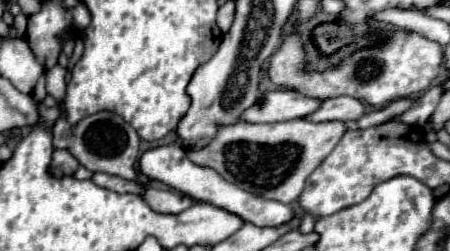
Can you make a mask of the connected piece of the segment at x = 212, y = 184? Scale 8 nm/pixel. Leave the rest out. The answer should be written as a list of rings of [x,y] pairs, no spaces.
[[[172,143],[172,145],[160,145],[160,147],[154,147],[154,149],[148,149],[142,153],[140,157],[140,171],[150,177],[150,179],[156,179],[156,181],[162,181],[198,201],[206,201],[206,203],[212,203],[216,207],[222,207],[230,213],[236,213],[240,215],[244,221],[248,223],[254,223],[258,227],[276,227],[276,225],[282,225],[282,223],[288,223],[292,217],[294,217],[294,209],[290,205],[284,205],[284,203],[278,203],[278,201],[272,201],[272,199],[262,199],[260,195],[254,195],[250,191],[244,191],[232,183],[228,183],[226,179],[222,179],[214,169],[210,167],[200,167],[196,163],[192,163],[186,155],[186,151],[178,145],[178,143]]]

